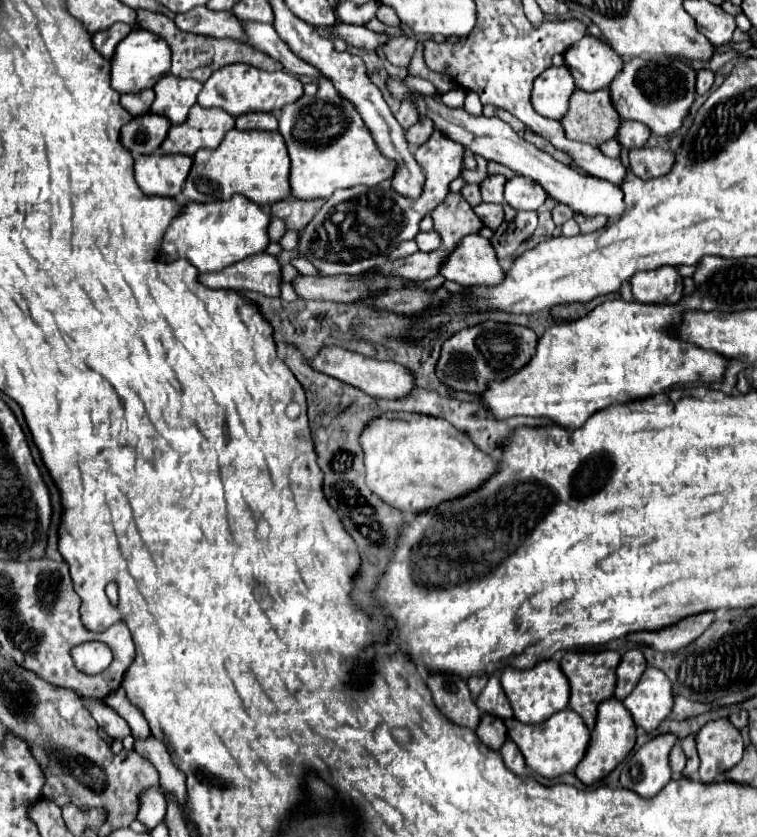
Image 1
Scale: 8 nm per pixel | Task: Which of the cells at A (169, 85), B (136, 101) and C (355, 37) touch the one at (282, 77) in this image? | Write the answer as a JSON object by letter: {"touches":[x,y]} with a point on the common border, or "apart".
{"A":{"touches":[199,93]},"B":"apart","C":"apart"}

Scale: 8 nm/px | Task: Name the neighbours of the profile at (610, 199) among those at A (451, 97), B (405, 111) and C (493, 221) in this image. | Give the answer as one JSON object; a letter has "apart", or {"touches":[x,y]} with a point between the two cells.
{"A":{"touches":[448,105]},"B":{"touches":[413,104]},"C":"apart"}

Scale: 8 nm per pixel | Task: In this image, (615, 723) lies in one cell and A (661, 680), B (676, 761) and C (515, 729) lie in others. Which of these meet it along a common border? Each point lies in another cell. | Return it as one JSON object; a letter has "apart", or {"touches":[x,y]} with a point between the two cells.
{"A":{"touches":[631,715]},"B":"apart","C":{"touches":[585,751]}}

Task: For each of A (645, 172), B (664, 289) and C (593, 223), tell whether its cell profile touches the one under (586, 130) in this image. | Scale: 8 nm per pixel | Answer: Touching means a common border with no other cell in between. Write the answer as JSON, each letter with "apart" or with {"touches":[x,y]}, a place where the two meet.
{"A":"apart","B":"apart","C":"apart"}

